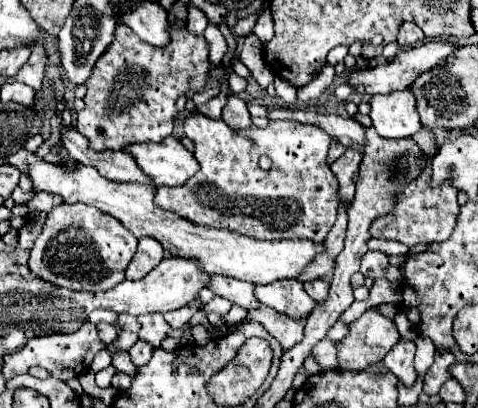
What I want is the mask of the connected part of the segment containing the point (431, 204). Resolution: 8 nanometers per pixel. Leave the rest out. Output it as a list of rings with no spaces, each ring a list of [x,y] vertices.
[[[421,128],[417,134],[411,136],[421,150],[421,172],[419,176],[415,176],[411,182],[405,184],[405,188],[401,190],[401,194],[397,194],[393,212],[389,212],[387,216],[379,216],[371,222],[371,236],[373,238],[385,238],[385,240],[397,240],[405,246],[413,246],[417,242],[441,242],[445,238],[451,236],[453,226],[455,226],[455,218],[457,218],[457,188],[451,182],[441,182],[439,186],[431,186],[431,160],[437,154],[437,142],[433,132],[429,132],[427,128]]]

